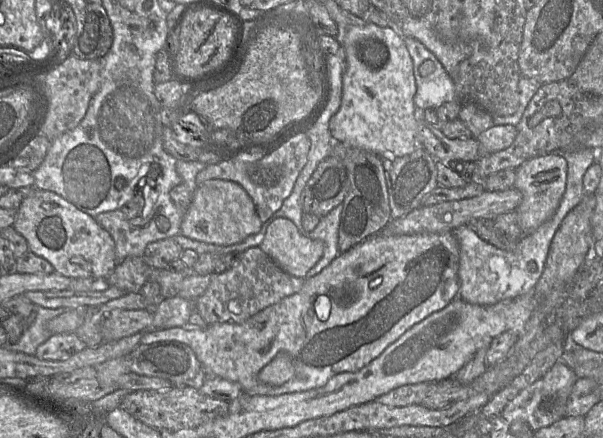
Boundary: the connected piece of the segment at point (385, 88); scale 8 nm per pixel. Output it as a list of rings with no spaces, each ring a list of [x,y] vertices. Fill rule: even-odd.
[[[366,23],[339,31],[335,38],[345,51],[345,71],[342,78],[341,104],[329,121],[330,134],[338,142],[367,150],[381,158],[410,155],[417,149],[418,109],[414,104],[416,82],[413,62],[404,37],[392,28]]]

